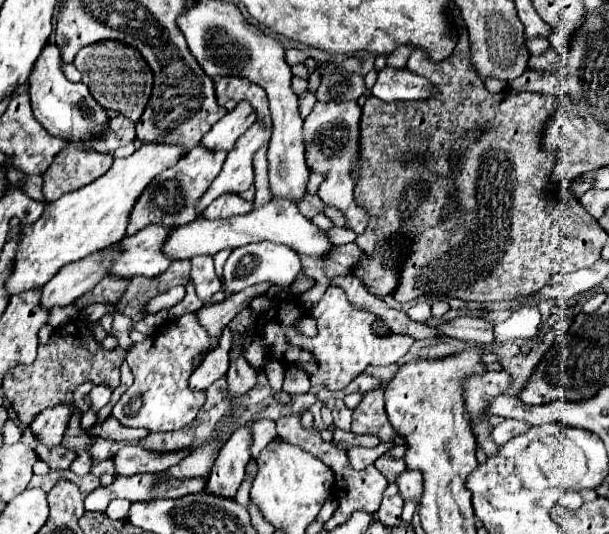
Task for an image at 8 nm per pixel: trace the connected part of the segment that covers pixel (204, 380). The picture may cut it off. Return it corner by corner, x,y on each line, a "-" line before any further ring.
228,326
222,330
220,345
216,351
210,351
204,361
196,367
190,377
190,389
208,389
216,379
224,377
228,371
228,351
230,351
233,332

